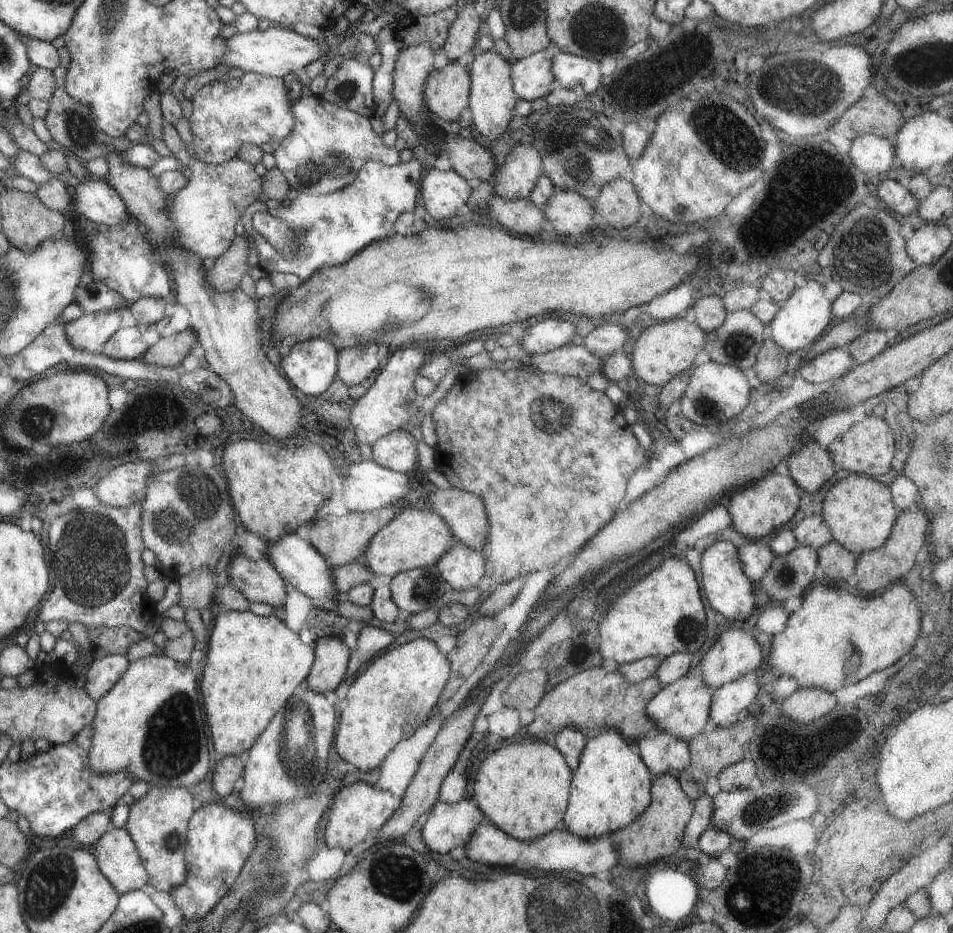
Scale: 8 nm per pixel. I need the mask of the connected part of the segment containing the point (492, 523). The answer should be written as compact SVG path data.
M489 367L467 371L455 377L446 395L438 401L430 415L437 438L433 448L434 469L445 477L451 487L473 493L482 500L488 522L486 539L483 548L479 551L484 558L485 578L502 583L521 575L553 567L561 556L577 552L584 542L587 542L613 516L621 506L627 479L647 456L647 453L638 446L621 412L622 407L612 404L603 392L591 389L581 378L571 375L541 371L535 374L519 368L499 370Z

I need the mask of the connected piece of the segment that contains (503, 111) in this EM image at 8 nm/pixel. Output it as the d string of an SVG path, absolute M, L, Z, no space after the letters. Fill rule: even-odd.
M493 49L481 51L471 62L469 68L468 107L471 112L471 126L473 132L496 139L506 131L511 118L511 109L516 98L512 92L510 65Z

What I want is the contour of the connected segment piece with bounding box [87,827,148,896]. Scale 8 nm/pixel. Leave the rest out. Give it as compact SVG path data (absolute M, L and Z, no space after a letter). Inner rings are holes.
M124 827L107 829L101 835L101 838L87 850L95 857L99 872L109 881L109 884L119 896L124 895L126 892L140 889L148 883L148 874L143 868L133 841Z

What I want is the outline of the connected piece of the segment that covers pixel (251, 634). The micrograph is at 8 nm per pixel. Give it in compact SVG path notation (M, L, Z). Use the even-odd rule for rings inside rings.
M223 610L214 619L205 650L205 665L201 672L202 704L205 707L208 731L217 758L229 755L243 757L273 715L306 679L314 659L314 652L310 646L299 640L291 627L274 614L259 616L248 610Z

